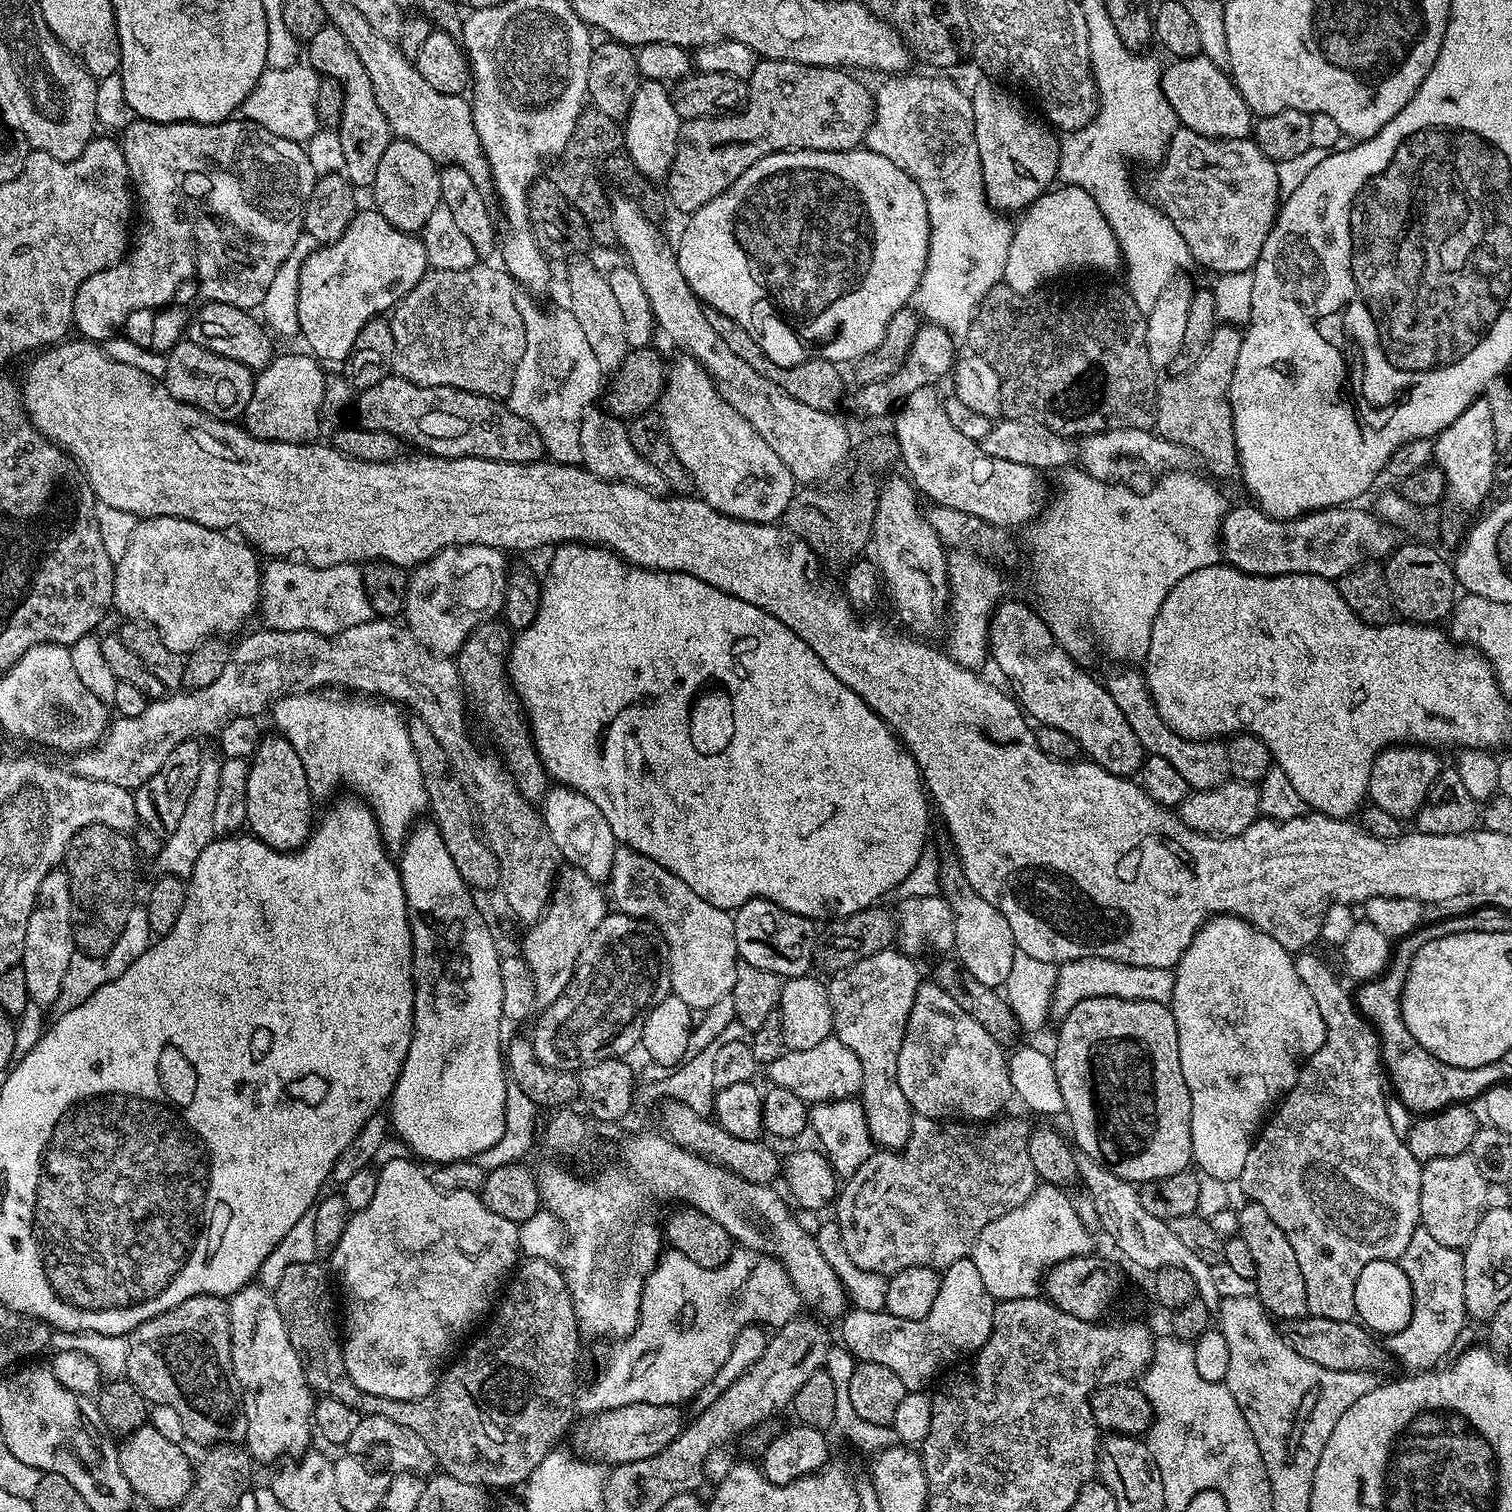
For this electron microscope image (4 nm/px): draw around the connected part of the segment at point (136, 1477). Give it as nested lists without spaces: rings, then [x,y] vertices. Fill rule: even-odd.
[[[150,1422],[137,1428],[125,1440],[128,1441],[119,1445],[120,1462],[133,1493],[156,1508],[179,1509],[186,1494],[190,1494],[194,1475],[193,1461],[188,1461],[187,1454],[183,1452],[185,1449],[162,1438]]]

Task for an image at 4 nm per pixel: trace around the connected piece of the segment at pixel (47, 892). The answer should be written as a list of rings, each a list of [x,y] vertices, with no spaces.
[[[53,870],[42,878],[42,886],[38,886],[36,905],[30,914],[30,922],[26,922],[26,942],[24,955],[20,957],[20,965],[26,970],[26,990],[28,999],[33,1005],[55,1005],[58,990],[62,990],[62,978],[66,975],[66,966],[70,966],[72,953],[77,951],[72,937],[72,895],[70,894],[70,878],[67,871]]]

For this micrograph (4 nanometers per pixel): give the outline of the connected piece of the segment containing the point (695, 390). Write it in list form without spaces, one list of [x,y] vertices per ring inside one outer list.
[[[680,354],[673,364],[671,362],[664,391],[659,398],[658,415],[663,421],[670,446],[674,446],[674,454],[678,454],[678,462],[682,462],[690,474],[699,499],[730,518],[755,524],[770,524],[783,517],[792,493],[798,488],[786,462],[782,462],[782,458],[770,450],[770,442],[766,442],[766,438],[762,438],[762,434],[758,434],[758,430],[754,430],[754,426],[750,426],[750,422],[746,422],[746,418],[742,418],[734,406],[720,397],[715,380],[693,356]]]

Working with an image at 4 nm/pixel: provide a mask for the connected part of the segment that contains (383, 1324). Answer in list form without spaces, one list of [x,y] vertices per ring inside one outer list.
[[[394,1158],[393,1160],[383,1161],[379,1165],[376,1174],[378,1187],[373,1200],[370,1201],[370,1206],[366,1206],[366,1210],[353,1212],[349,1215],[346,1230],[342,1230],[342,1238],[338,1238],[338,1246],[330,1253],[330,1260],[332,1260],[332,1264],[330,1263],[331,1271],[334,1273],[338,1284],[338,1279],[340,1279],[340,1284],[344,1287],[342,1332],[343,1335],[345,1332],[348,1337],[343,1337],[342,1355],[346,1362],[348,1376],[354,1382],[354,1386],[358,1386],[358,1390],[366,1390],[366,1394],[374,1394],[382,1398],[390,1398],[391,1400],[417,1400],[432,1392],[432,1389],[436,1387],[438,1373],[441,1371],[442,1365],[449,1359],[449,1357],[447,1358],[448,1351],[455,1346],[456,1339],[475,1320],[482,1319],[484,1315],[487,1317],[493,1311],[506,1281],[513,1275],[514,1269],[522,1256],[520,1250],[520,1229],[517,1224],[502,1218],[502,1214],[494,1214],[494,1210],[490,1210],[480,1201],[477,1193],[440,1191],[431,1184],[429,1173],[425,1170],[423,1172],[419,1166],[421,1167],[412,1158]]]

